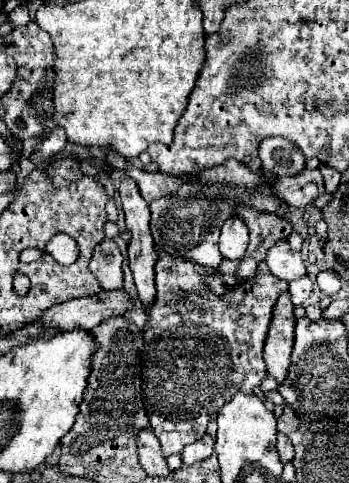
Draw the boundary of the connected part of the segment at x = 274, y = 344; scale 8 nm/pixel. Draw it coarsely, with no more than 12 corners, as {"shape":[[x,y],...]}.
{"shape":[[280,294],[264,346],[268,374],[288,378],[294,334],[290,294]]}

